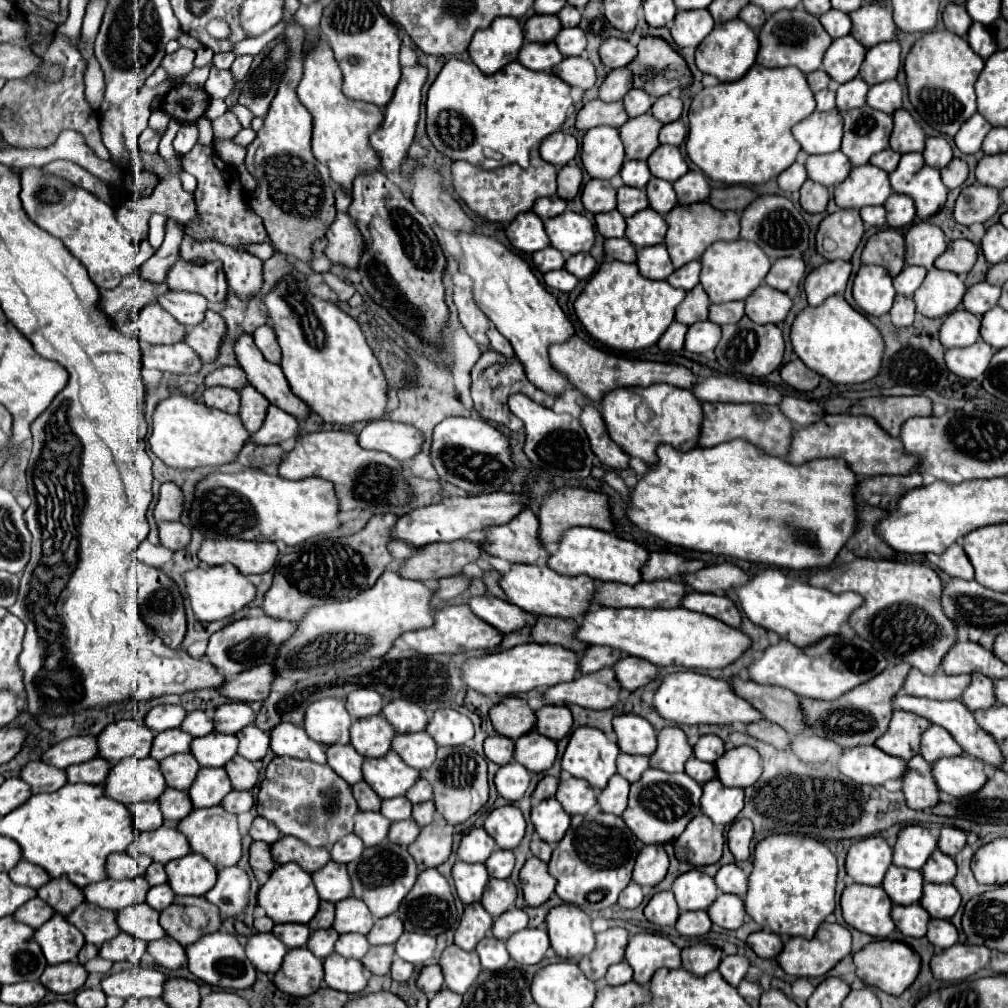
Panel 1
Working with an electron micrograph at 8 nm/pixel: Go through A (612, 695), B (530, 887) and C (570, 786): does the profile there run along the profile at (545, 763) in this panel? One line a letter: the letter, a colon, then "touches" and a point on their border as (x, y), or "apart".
A: apart
B: apart
C: apart

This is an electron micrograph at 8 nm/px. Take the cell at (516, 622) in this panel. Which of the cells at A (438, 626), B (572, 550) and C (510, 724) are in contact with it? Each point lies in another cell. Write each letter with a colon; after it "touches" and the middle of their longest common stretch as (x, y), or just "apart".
A: touches (482, 619)
B: apart
C: apart

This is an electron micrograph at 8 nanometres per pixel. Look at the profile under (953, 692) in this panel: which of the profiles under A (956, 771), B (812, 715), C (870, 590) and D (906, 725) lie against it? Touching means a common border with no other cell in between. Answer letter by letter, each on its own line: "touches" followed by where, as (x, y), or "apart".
A: apart
B: touches (904, 679)
C: touches (923, 671)
D: apart

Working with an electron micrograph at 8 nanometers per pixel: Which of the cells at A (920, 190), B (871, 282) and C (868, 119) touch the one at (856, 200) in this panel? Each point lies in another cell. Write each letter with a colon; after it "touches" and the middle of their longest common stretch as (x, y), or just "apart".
A: touches (890, 182)
B: apart
C: touches (860, 165)

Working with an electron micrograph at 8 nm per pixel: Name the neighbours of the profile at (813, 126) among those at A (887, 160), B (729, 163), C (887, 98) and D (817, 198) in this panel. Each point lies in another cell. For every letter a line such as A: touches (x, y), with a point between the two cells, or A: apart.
A: apart
B: touches (794, 126)
C: apart
D: apart

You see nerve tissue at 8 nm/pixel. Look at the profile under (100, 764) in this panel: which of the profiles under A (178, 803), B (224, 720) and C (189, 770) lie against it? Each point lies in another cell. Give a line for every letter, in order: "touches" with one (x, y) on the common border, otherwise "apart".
A: apart
B: apart
C: apart

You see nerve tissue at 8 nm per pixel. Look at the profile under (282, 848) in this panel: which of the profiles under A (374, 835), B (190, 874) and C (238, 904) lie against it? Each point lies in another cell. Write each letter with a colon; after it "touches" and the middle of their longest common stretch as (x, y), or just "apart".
A: apart
B: apart
C: apart

